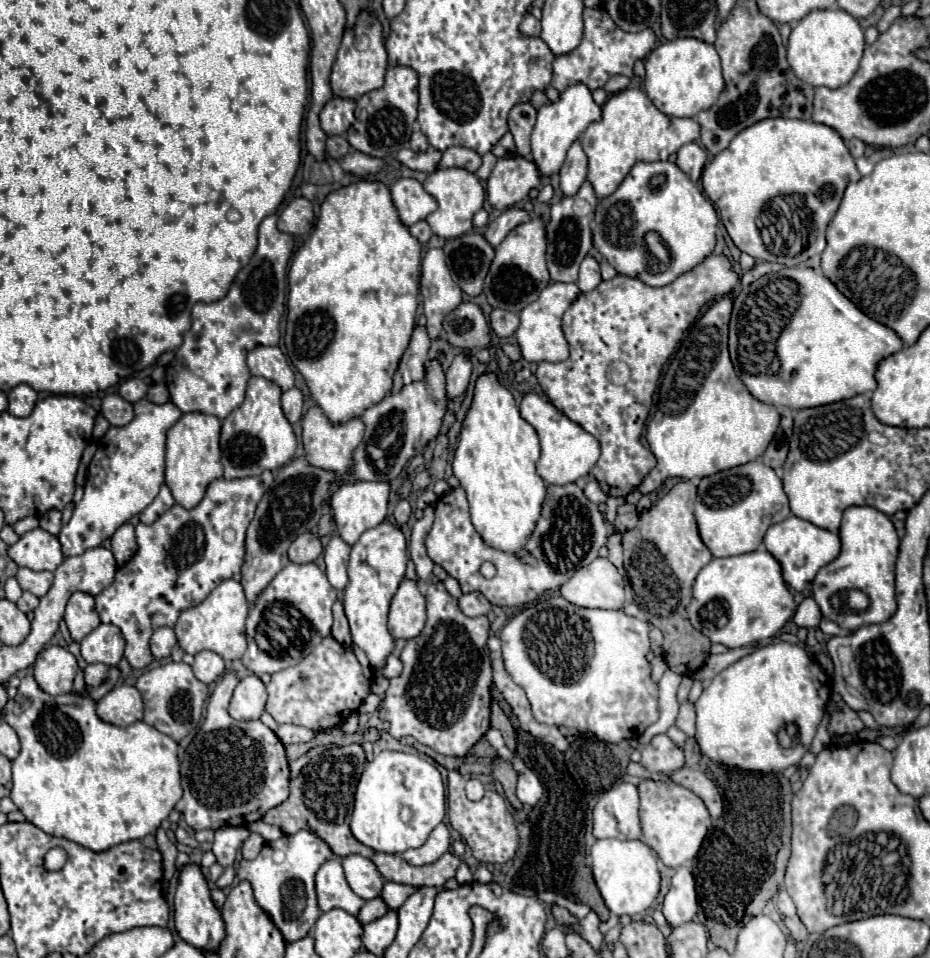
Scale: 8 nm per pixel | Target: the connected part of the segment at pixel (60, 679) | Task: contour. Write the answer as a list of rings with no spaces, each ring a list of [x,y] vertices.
[[[62,646],[44,648],[34,662],[34,678],[38,686],[52,696],[72,690],[76,670],[76,656]]]

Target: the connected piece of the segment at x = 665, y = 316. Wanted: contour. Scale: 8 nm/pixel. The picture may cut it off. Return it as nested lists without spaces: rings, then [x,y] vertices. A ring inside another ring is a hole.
[[[710,254],[696,268],[678,276],[672,284],[660,288],[648,286],[638,278],[628,278],[618,274],[608,282],[600,282],[594,290],[582,292],[566,310],[562,330],[570,344],[570,358],[558,364],[538,364],[536,378],[548,400],[560,412],[564,412],[572,422],[580,424],[586,432],[598,438],[602,454],[596,466],[592,468],[592,474],[608,496],[630,494],[634,488],[640,486],[644,476],[656,466],[654,454],[642,444],[642,430],[652,406],[652,394],[658,386],[660,370],[674,352],[682,334],[700,316],[704,304],[708,306],[716,298],[728,294],[736,286],[736,282],[738,276],[732,272],[730,260],[724,254],[720,256]],[[614,362],[622,362],[628,368],[626,380],[622,376],[610,376]]]

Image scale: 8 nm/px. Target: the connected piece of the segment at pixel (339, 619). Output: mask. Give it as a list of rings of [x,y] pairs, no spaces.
[[[336,600],[334,606],[332,606],[332,612],[334,612],[334,626],[332,626],[332,636],[344,644],[346,648],[352,646],[352,638],[350,638],[350,628],[348,628],[348,620],[344,616],[344,604],[342,600]]]

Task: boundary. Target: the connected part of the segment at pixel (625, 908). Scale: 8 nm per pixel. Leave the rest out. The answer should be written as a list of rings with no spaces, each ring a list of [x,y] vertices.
[[[596,840],[592,846],[592,872],[608,910],[616,916],[634,916],[648,910],[660,890],[658,858],[642,840]]]

